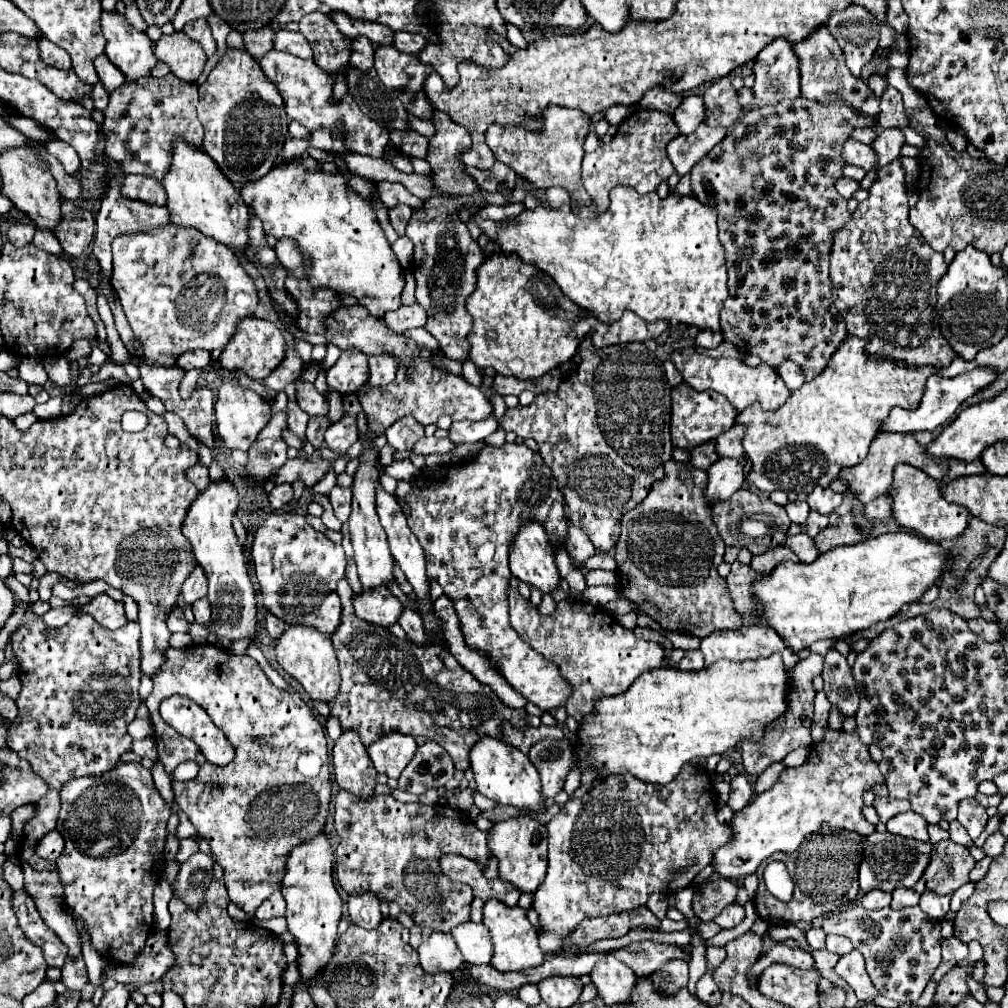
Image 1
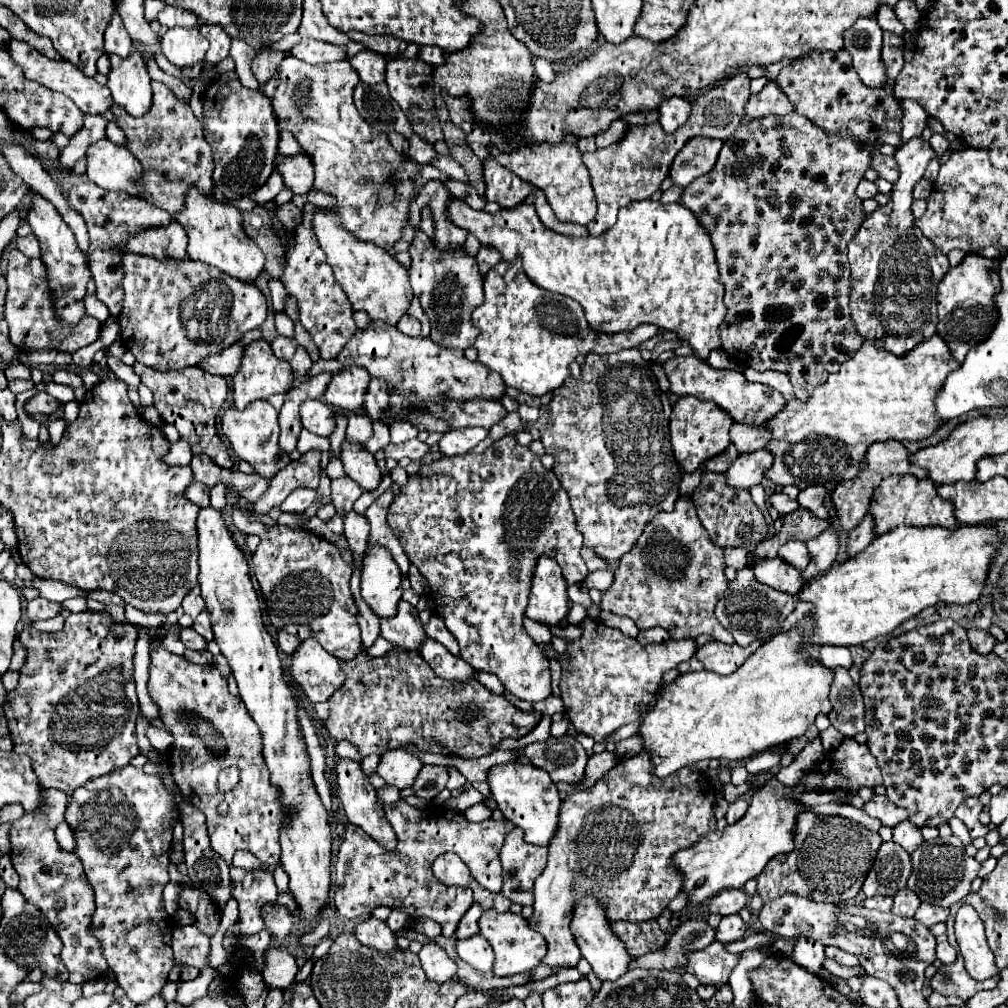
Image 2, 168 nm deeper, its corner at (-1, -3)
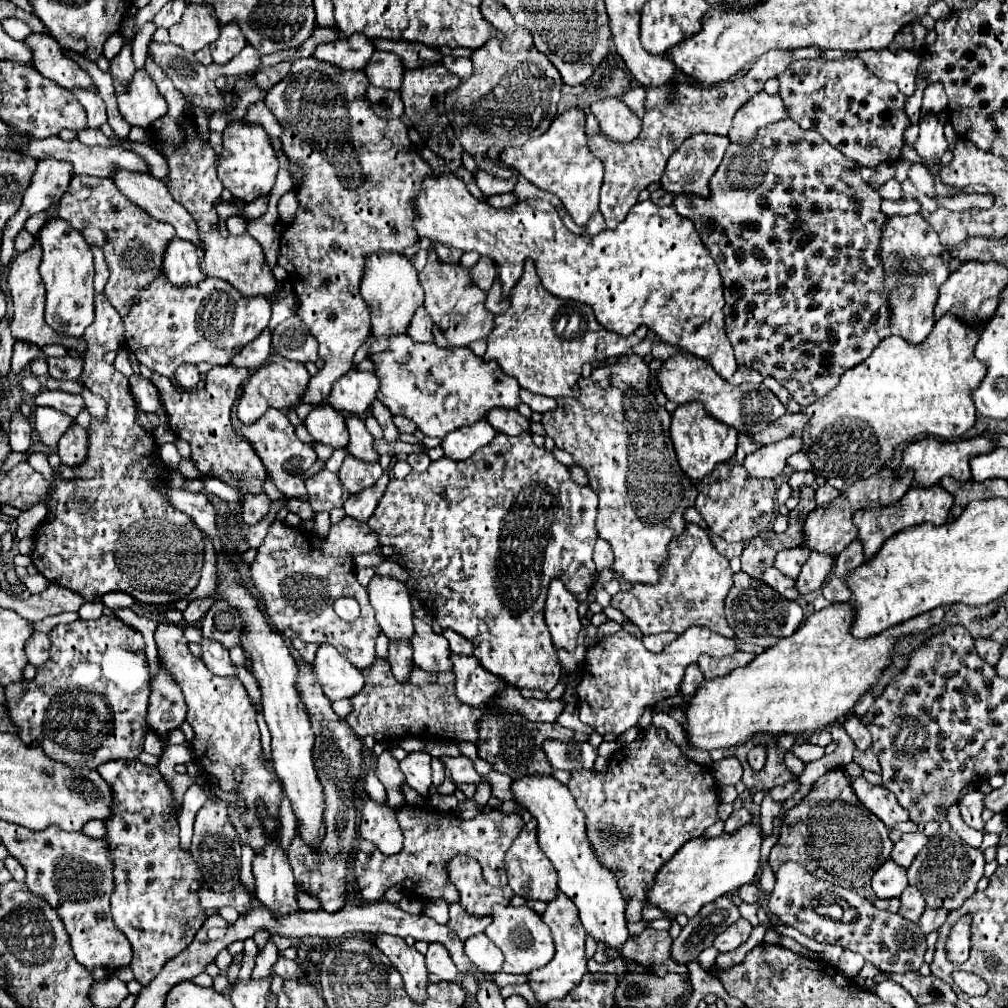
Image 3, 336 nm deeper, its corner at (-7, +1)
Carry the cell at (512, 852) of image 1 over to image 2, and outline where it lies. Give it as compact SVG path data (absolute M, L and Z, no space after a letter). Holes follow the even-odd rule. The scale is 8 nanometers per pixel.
M514 827L500 851L502 861L502 893L520 905L532 905L534 901L534 881L542 875L548 851L544 847L528 845L524 841L524 831Z

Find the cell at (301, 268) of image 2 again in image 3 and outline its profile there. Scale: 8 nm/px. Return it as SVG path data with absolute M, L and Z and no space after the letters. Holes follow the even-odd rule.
M308 57L308 59L296 59L292 61L292 69L290 73L280 81L276 83L272 89L268 89L268 95L264 99L264 103L268 105L268 109L276 115L276 119L280 121L280 125L284 127L284 133L280 137L282 145L284 145L284 153L294 159L294 161L300 161L304 165L304 171L306 171L306 179L304 179L304 185L296 189L296 195L298 195L298 201L300 201L300 209L294 217L294 221L284 229L282 233L282 241L280 241L280 257L278 257L278 265L284 267L288 271L288 277L290 281L294 283L294 291L298 295L298 311L296 315L300 317L300 321L308 327L310 335L318 341L320 345L320 357L324 359L324 367L314 375L310 377L310 383L308 383L308 389L306 393L300 397L300 405L302 403L308 403L308 405L318 405L322 401L328 399L330 395L330 389L332 389L332 383L346 375L350 369L352 369L352 363L354 363L354 353L356 349L366 341L368 333L370 333L370 311L368 311L368 305L362 301L360 293L358 293L358 281L362 279L362 257L366 257L366 253L374 253L374 251L390 251L390 253L402 253L402 249L410 247L412 243L418 241L418 233L414 229L414 221L418 217L416 213L416 205L414 205L414 199L424 191L424 179L432 173L432 167L430 163L412 147L410 143L410 137L408 137L408 129L406 125L402 125L400 119L394 119L394 121L384 121L380 117L374 115L374 111L370 109L370 105L366 105L366 97L364 97L364 91L366 91L366 75L362 71L346 71L346 69L336 69L334 65L326 65L314 57ZM344 135L344 159L328 159L326 155L326 147L328 145L334 145L338 143L338 139Z

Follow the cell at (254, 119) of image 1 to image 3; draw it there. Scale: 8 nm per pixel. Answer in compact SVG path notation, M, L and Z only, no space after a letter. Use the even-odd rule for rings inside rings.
M242 119L230 121L222 133L222 155L218 163L218 179L224 189L244 203L268 193L274 185L278 173L278 157L272 149L270 137L258 123L244 123Z

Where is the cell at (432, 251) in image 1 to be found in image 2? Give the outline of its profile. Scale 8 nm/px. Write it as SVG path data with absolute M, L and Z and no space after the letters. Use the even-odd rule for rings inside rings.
M416 231L412 239L410 255L412 255L412 265L408 269L410 285L414 289L414 295L420 299L426 317L432 323L430 339L440 347L452 347L452 349L472 347L480 331L472 325L470 317L472 311L484 303L482 277L476 269L476 259L466 257L462 249L458 249L456 253L440 251L420 231Z

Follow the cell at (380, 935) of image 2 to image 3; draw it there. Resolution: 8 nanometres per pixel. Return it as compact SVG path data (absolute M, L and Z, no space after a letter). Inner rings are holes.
M386 933L374 935L374 945L382 953L386 953L392 965L402 973L406 993L410 993L414 1001L422 1001L426 997L426 981L428 981L424 955L418 953L414 947L408 947L402 937Z

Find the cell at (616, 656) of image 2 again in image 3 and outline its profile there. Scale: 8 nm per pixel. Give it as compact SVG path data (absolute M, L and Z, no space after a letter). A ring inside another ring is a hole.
M702 627L686 629L682 635L678 635L676 641L666 645L660 653L648 651L640 639L632 637L626 631L618 631L610 637L604 637L586 651L584 663L592 681L580 681L576 687L580 721L584 725L594 727L600 735L622 735L630 727L638 725L646 707L656 705L658 701L678 693L684 669L690 663L696 663L700 653L724 657L734 651L736 643L732 639L726 639Z

